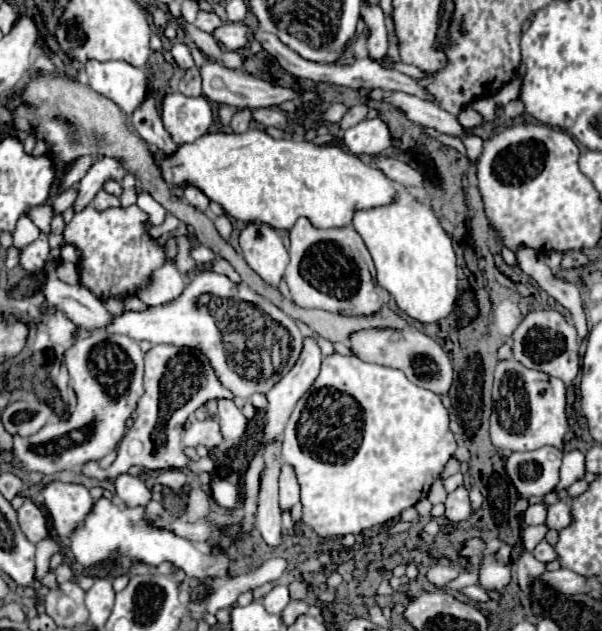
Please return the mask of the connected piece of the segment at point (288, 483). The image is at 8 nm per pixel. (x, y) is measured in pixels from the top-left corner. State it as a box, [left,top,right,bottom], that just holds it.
[280,466,300,510]

